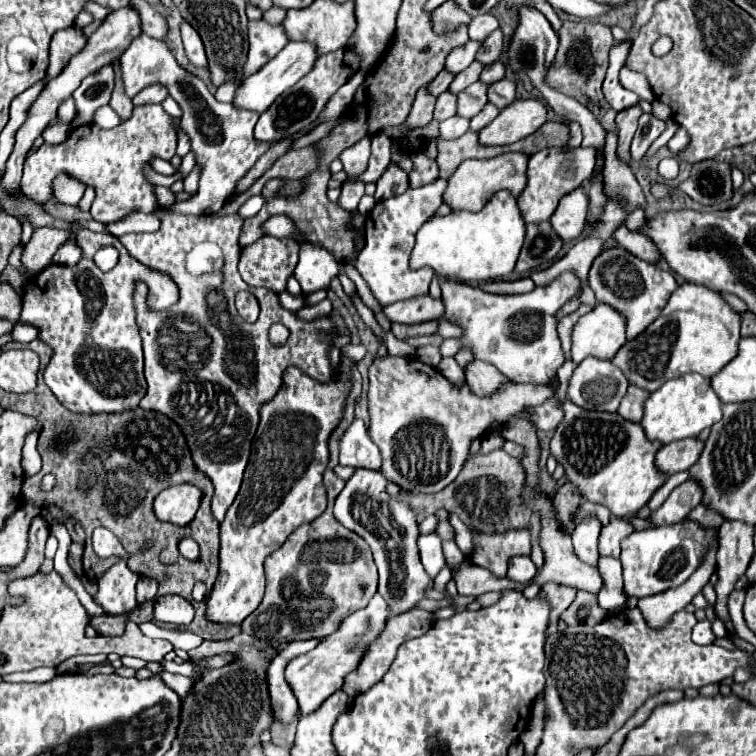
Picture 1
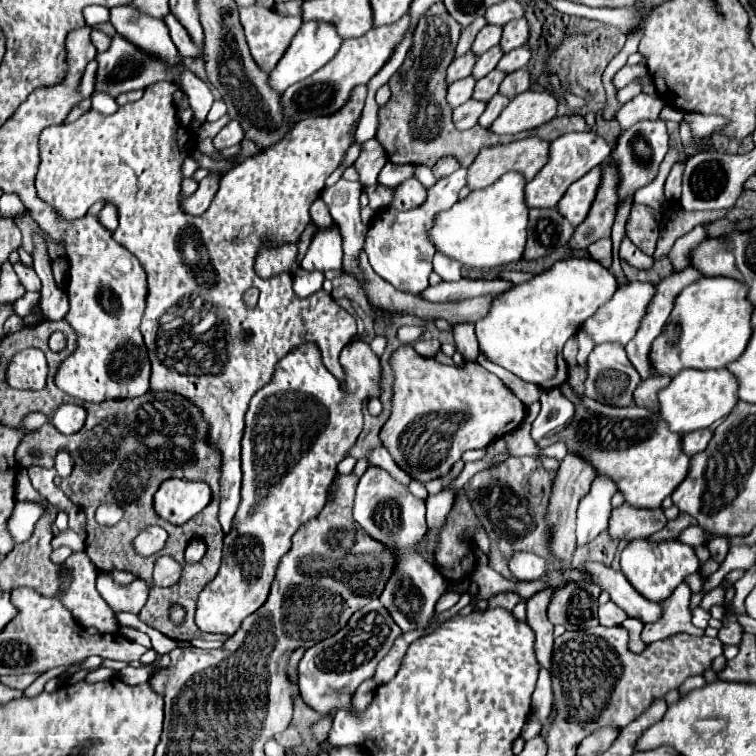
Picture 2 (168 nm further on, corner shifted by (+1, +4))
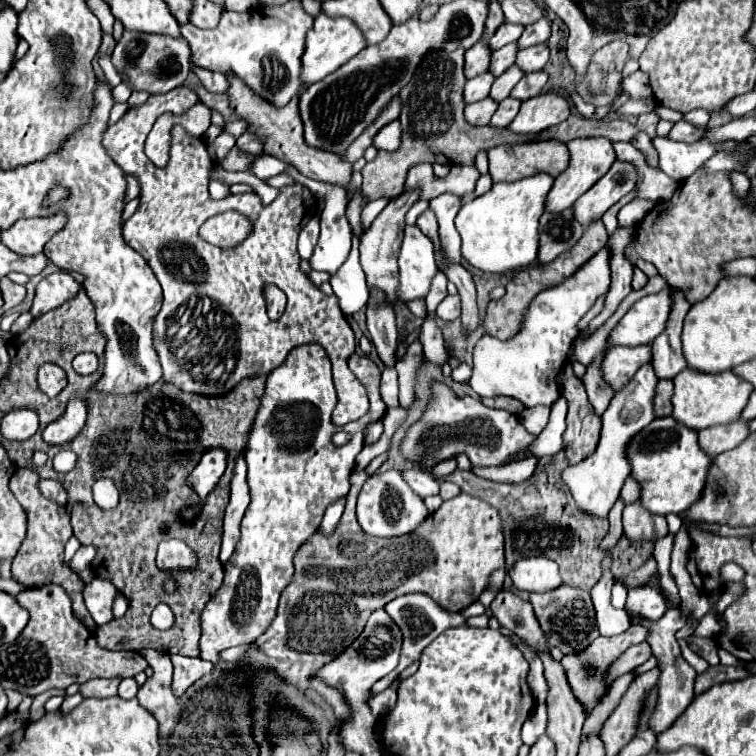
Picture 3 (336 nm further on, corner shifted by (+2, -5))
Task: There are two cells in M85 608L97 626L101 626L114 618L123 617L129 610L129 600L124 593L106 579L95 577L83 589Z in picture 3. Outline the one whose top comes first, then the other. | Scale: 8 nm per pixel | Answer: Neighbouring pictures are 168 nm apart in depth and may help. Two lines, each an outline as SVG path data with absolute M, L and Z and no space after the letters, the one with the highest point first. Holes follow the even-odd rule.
M95 577L90 583L85 585L83 589L83 599L85 608L90 613L91 619L95 621L97 626L101 626L114 619L112 605L115 602L119 590L106 579Z
M117 593L117 597L115 597L115 602L112 605L112 612L114 618L123 617L127 610L129 610L129 600L125 598L124 593Z

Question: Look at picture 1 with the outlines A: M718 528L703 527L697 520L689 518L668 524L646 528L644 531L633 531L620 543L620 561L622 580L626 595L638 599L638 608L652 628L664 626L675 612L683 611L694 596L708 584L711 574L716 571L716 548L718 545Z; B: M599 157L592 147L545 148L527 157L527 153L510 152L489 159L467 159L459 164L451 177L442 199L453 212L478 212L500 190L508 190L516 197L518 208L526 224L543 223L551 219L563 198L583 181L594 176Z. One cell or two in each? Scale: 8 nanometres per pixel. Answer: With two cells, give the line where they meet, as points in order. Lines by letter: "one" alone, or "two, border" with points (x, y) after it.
A: two, border (714, 546), (683, 583), (678, 586), (669, 587), (657, 594), (646, 595), (638, 599)
B: two, border (528, 157), (525, 185), (517, 197)

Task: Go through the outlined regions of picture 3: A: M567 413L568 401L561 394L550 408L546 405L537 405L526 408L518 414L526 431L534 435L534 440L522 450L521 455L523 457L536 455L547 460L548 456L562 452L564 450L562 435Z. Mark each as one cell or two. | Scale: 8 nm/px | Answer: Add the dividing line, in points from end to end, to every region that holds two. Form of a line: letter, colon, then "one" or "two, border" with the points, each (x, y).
A: two, border (550, 408), (545, 426), (534, 436)

